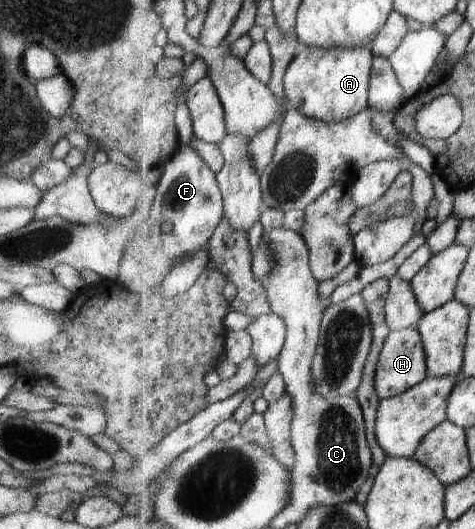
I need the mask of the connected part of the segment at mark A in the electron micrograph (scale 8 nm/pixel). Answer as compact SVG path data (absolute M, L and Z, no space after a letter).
M299 45L299 51L284 77L285 93L287 94L289 105L298 109L307 117L329 123L349 119L369 109L373 58L374 53L370 47L320 48Z

